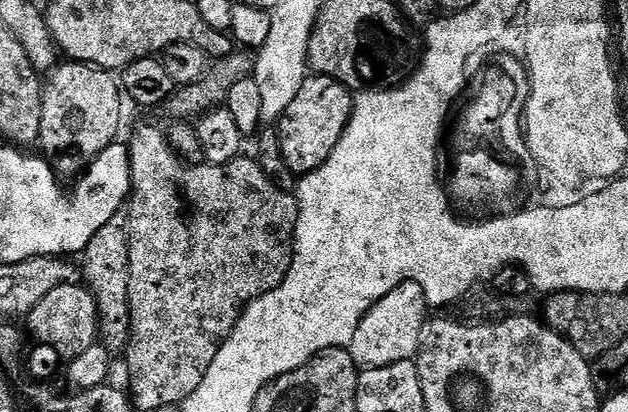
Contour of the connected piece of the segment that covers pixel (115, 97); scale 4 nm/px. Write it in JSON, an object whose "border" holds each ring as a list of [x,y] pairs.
{"border":[[[62,62],[49,73],[50,81],[48,79],[45,81],[42,93],[42,113],[40,114],[40,134],[38,135],[40,152],[46,163],[63,177],[74,175],[77,177],[79,174],[85,173],[91,162],[109,144],[113,144],[119,139],[118,131],[122,128],[124,96],[120,91],[119,81],[115,77],[113,80],[110,76],[113,75],[107,69],[96,68],[92,64]]]}

